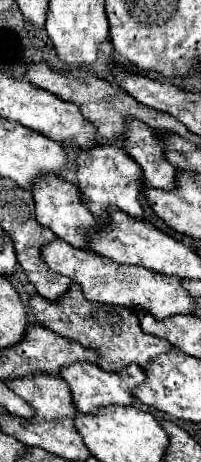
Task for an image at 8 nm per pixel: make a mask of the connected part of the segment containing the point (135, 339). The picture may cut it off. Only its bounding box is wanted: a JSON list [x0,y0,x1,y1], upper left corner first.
[32,283,174,371]

